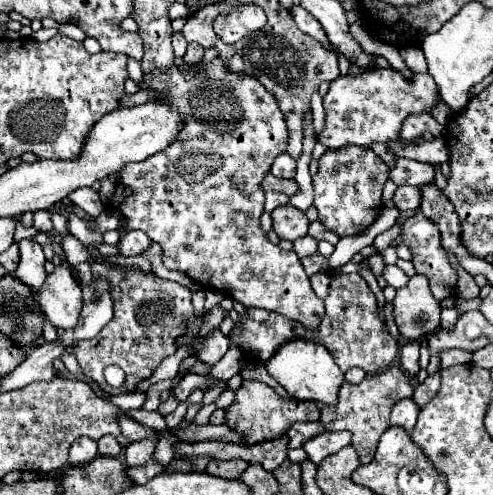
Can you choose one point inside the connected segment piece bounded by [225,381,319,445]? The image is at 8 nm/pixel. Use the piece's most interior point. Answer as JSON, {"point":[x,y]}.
{"point":[258,414]}

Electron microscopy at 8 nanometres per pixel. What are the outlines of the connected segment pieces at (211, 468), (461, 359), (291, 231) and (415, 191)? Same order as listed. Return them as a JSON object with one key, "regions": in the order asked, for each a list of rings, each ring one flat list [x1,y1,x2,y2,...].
{"regions":[[[231,459,231,461,209,461,205,467,205,473,221,479,239,479,241,473,249,467,247,461,241,459]],[[453,349,453,351,445,351,441,353,441,367,455,367,455,365,465,365,471,363,471,351,463,351,463,349]],[[293,205,277,207,271,213,271,217,273,217,273,231,279,235,279,239,295,241,295,239,307,235,309,219,297,207,293,207]],[[397,187,395,197,393,197,395,205,399,211,405,209,419,209,421,205,421,189,419,187]]]}

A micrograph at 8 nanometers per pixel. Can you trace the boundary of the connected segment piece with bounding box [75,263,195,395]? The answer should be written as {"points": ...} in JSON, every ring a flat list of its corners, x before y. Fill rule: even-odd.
{"points":[[91,265,93,269,93,277,109,277,109,281,113,281,113,301,115,301,115,315,113,321,109,321,109,325,105,325,105,329,101,329,101,333,97,333,97,337,93,339,83,339,75,345,75,357,83,369,83,373,87,377,91,377,93,381,99,383,99,387,109,393,109,395,119,395,119,393,127,393,135,389,135,383,139,383,141,379,149,377,153,373,153,369,169,355,175,353,175,337,177,333,185,333,185,321,189,317,195,317,193,305,191,305,191,291,175,281,167,281,167,279,159,279,153,273,143,273,143,271,117,271,113,267,105,267,105,265],[107,365,119,365,125,371,125,383,121,387,111,387,105,377,103,377,103,369]]}

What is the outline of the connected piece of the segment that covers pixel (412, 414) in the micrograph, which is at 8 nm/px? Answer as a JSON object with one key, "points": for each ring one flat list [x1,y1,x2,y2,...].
{"points":[[411,397,401,399,401,401,397,401,397,405,391,411,391,425,403,427,403,429,407,429,407,433,411,433,419,411,421,409,415,405,415,401]]}

